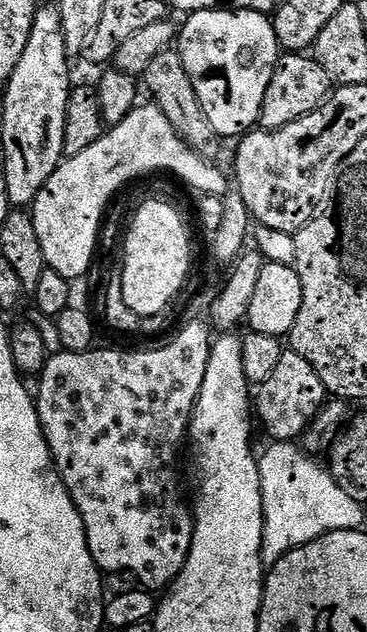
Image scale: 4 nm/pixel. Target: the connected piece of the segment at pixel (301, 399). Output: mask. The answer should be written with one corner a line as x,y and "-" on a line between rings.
285,351
279,362
273,367
269,375
259,386
259,394
254,394
253,409
259,412
259,421
263,424
265,432
271,436
272,442
294,442
306,431
319,416
319,410
328,400
329,394
317,371
313,371
311,364
301,355

